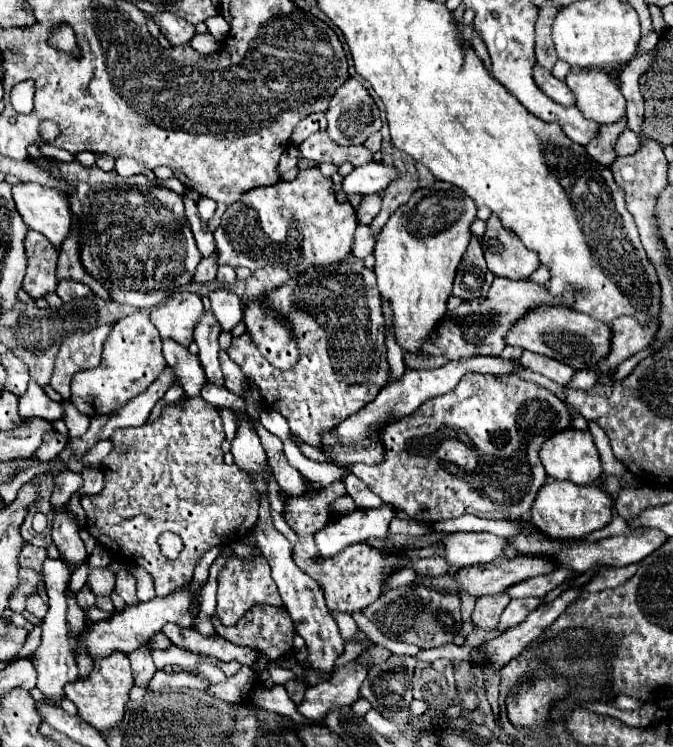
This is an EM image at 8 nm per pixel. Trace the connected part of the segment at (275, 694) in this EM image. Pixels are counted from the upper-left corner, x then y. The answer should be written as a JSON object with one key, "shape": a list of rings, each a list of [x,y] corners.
{"shape":[[[274,686],[274,690],[272,690],[272,688],[270,688],[270,690],[266,690],[266,688],[256,690],[256,692],[254,692],[254,700],[256,700],[258,706],[262,706],[262,708],[268,710],[268,712],[282,714],[282,716],[286,716],[286,718],[290,718],[290,720],[294,720],[294,722],[298,722],[298,724],[302,724],[302,726],[308,726],[308,724],[310,724],[310,722],[308,722],[306,718],[302,718],[302,714],[296,710],[296,704],[290,700],[290,696],[286,694],[284,686]]]}

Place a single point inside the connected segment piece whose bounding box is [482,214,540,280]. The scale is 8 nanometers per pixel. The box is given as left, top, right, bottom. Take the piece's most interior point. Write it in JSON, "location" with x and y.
{"location":[506,256]}

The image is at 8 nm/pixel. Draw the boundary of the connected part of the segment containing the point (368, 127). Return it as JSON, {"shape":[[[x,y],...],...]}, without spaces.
{"shape":[[[348,78],[348,82],[342,84],[340,90],[334,94],[334,98],[330,102],[330,108],[326,112],[326,120],[328,120],[328,130],[326,130],[328,136],[342,146],[364,144],[370,134],[374,134],[382,128],[378,106],[374,104],[368,90],[356,78]]]}

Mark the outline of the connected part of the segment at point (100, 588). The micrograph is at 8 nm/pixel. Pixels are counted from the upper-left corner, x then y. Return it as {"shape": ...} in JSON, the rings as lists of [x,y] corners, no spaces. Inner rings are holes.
{"shape":[[[93,568],[86,583],[96,596],[110,596],[114,591],[115,576],[107,568]]]}

